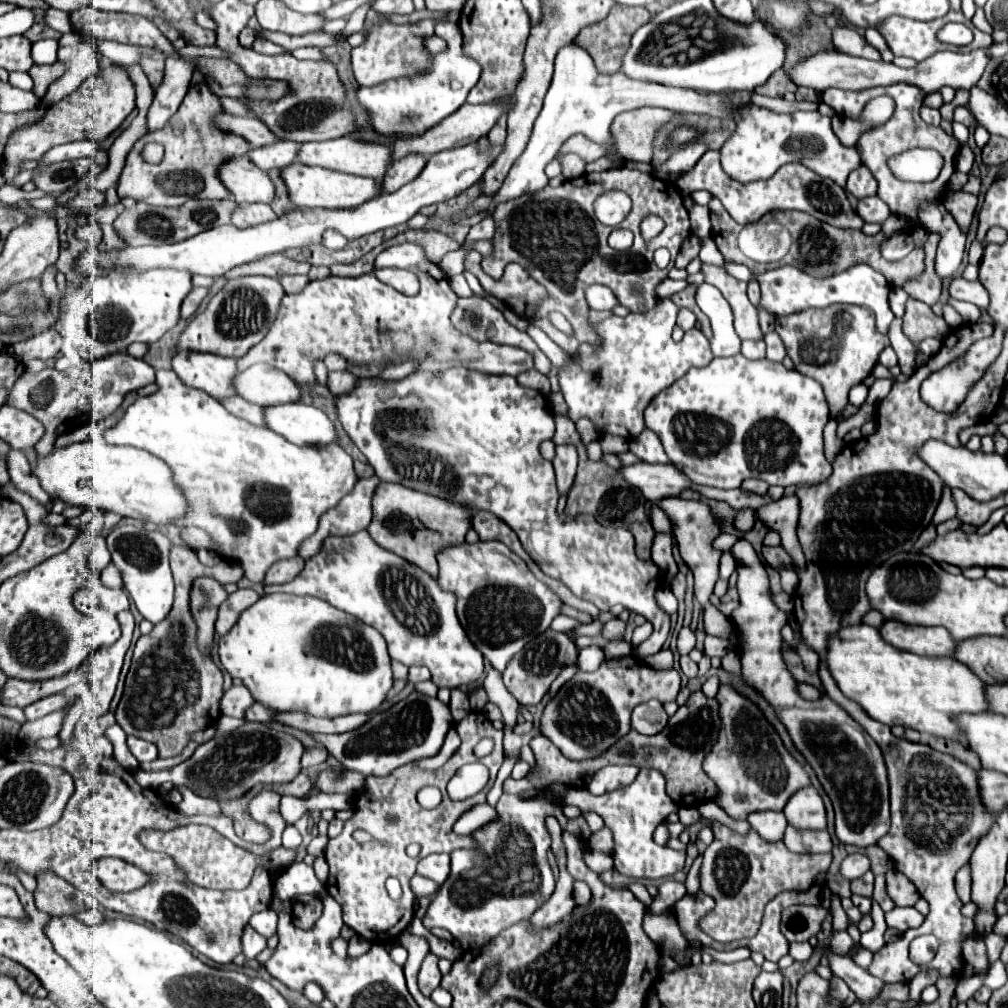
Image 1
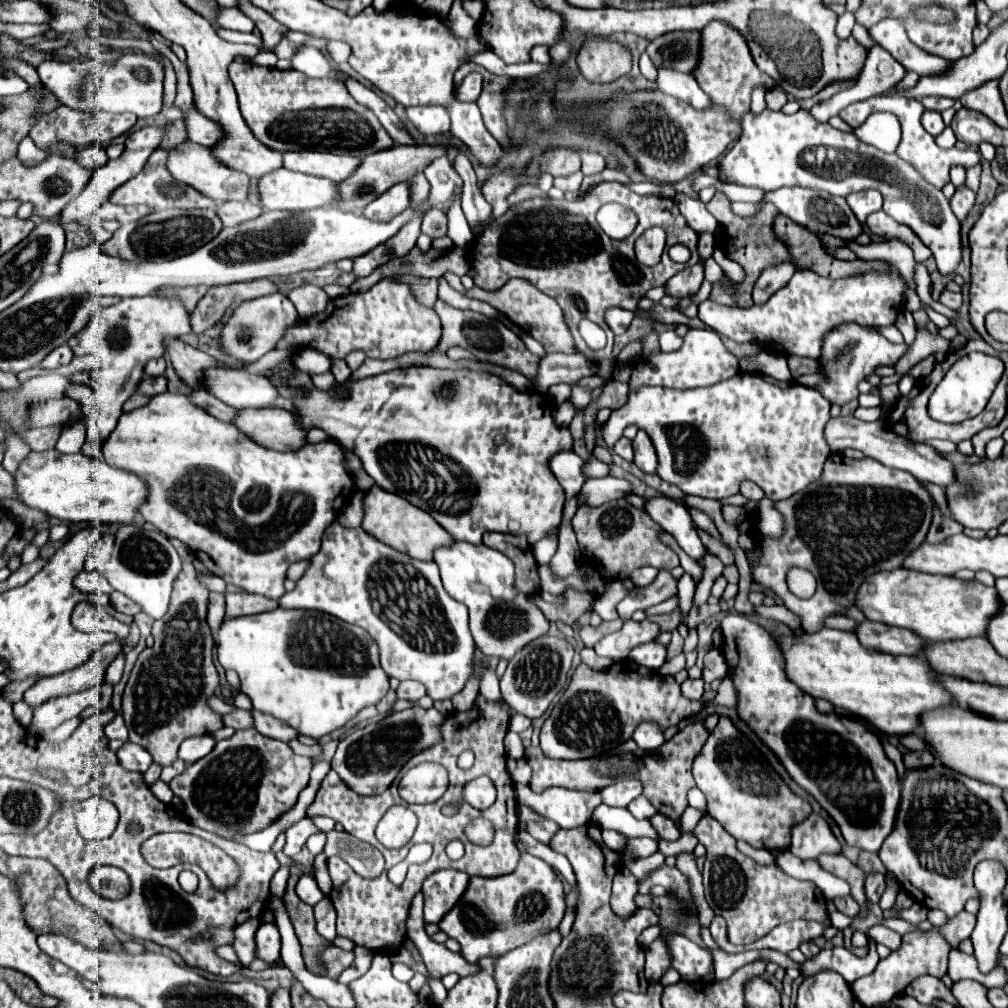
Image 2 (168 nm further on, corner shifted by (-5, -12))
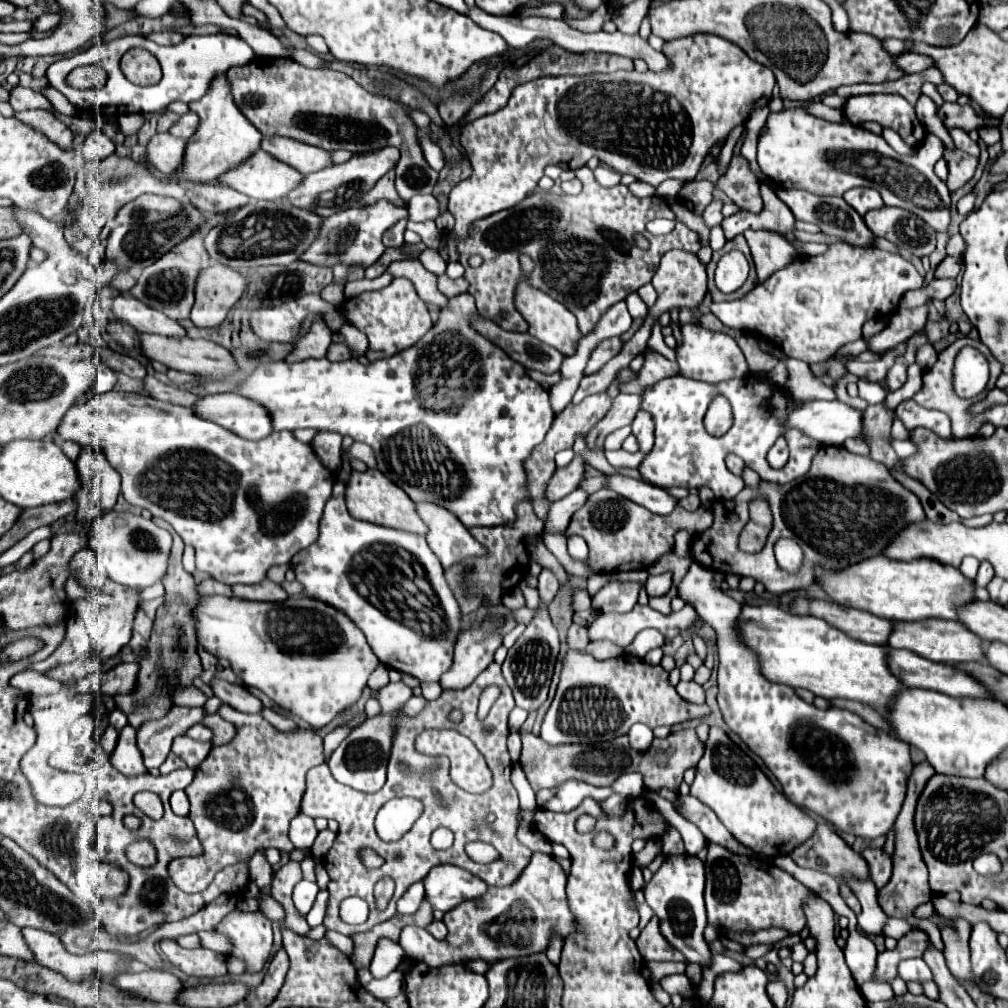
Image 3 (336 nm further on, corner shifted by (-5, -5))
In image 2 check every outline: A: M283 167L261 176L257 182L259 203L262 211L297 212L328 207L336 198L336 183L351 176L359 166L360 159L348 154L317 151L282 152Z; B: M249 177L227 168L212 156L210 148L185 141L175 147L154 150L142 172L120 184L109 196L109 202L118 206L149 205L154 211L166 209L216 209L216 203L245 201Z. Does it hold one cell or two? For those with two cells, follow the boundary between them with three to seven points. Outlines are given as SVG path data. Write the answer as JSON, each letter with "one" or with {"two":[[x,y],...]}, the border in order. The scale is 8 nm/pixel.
{"A":{"two":[[282,167],[310,175],[326,177],[335,183]]},"B":{"two":[[166,148],[164,163],[169,174],[177,182],[185,183],[203,196],[216,202]]}}

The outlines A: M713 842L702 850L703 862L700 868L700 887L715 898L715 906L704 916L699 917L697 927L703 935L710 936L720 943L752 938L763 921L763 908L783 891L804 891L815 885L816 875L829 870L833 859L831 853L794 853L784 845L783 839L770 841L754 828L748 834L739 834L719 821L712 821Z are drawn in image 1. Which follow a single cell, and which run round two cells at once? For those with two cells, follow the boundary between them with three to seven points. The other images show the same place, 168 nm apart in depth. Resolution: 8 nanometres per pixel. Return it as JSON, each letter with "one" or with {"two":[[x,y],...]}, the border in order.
{"A":"one"}

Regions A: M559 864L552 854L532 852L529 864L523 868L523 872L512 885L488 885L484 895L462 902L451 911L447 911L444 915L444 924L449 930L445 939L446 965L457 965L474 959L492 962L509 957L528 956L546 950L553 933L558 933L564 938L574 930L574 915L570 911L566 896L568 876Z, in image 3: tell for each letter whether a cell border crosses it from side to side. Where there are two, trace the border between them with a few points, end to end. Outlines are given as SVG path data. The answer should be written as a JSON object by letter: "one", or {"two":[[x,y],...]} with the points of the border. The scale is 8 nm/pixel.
{"A":"one"}

